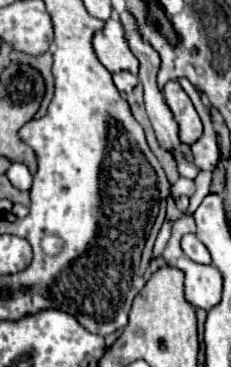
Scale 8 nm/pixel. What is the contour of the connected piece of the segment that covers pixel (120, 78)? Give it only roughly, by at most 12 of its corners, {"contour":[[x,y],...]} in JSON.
{"contour":[[116,72],[114,84],[122,94],[132,92],[138,78],[132,72]]}

